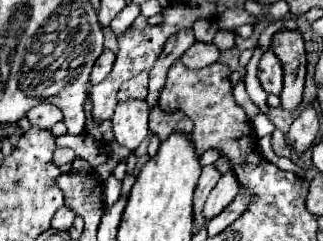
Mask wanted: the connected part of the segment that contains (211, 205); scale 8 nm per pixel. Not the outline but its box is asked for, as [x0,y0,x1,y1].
[204,172,240,220]

